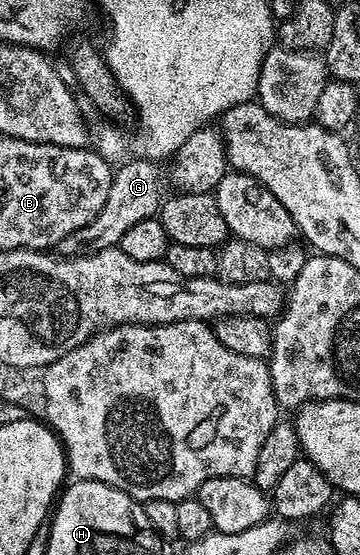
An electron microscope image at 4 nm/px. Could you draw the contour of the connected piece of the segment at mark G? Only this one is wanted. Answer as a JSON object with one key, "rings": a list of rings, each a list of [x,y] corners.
{"rings":[[[140,157],[122,162],[113,172],[113,184],[111,193],[107,193],[107,205],[103,205],[103,209],[99,209],[92,221],[83,225],[83,229],[75,229],[75,233],[63,237],[63,241],[57,243],[56,254],[62,257],[94,255],[96,251],[117,247],[123,233],[127,233],[131,225],[154,218],[167,198],[167,175],[164,170],[160,171],[157,167],[160,166],[154,160]]]}

